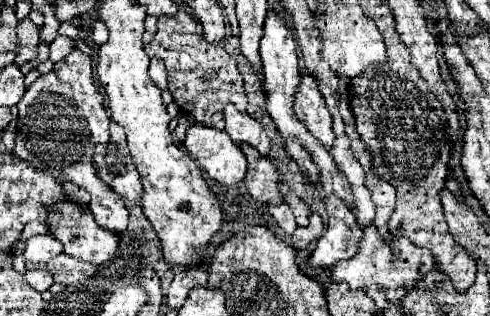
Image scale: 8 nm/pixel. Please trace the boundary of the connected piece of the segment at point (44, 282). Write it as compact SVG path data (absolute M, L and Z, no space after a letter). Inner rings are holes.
M38 269L38 271L26 271L24 277L26 277L28 285L30 285L34 291L38 291L38 293L44 293L44 291L50 289L50 285L54 283L52 277L48 275L48 271L42 271L42 269Z

